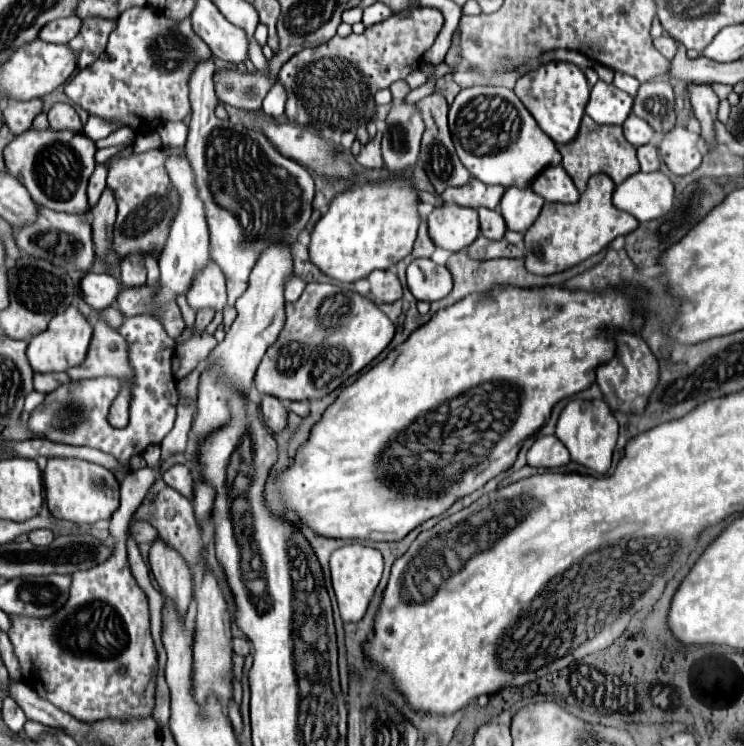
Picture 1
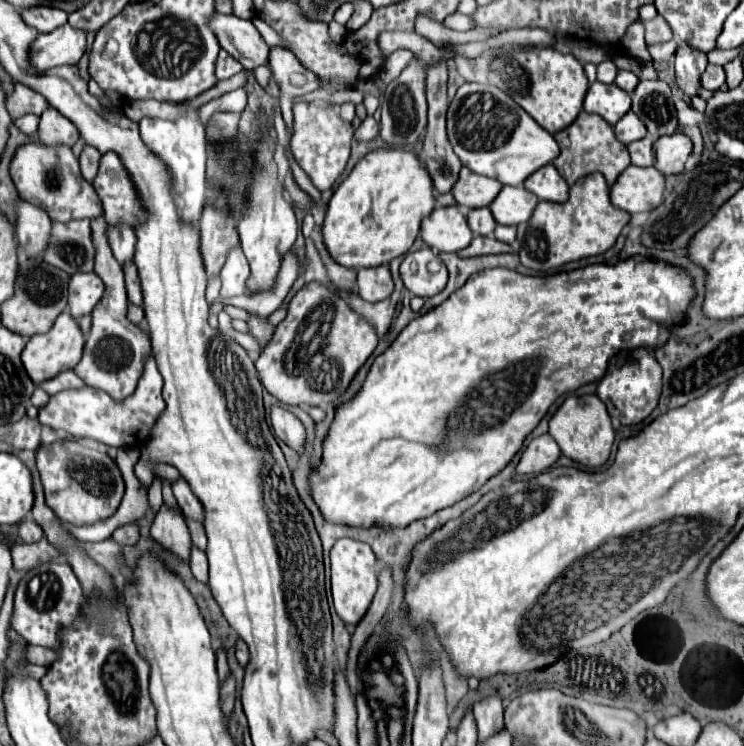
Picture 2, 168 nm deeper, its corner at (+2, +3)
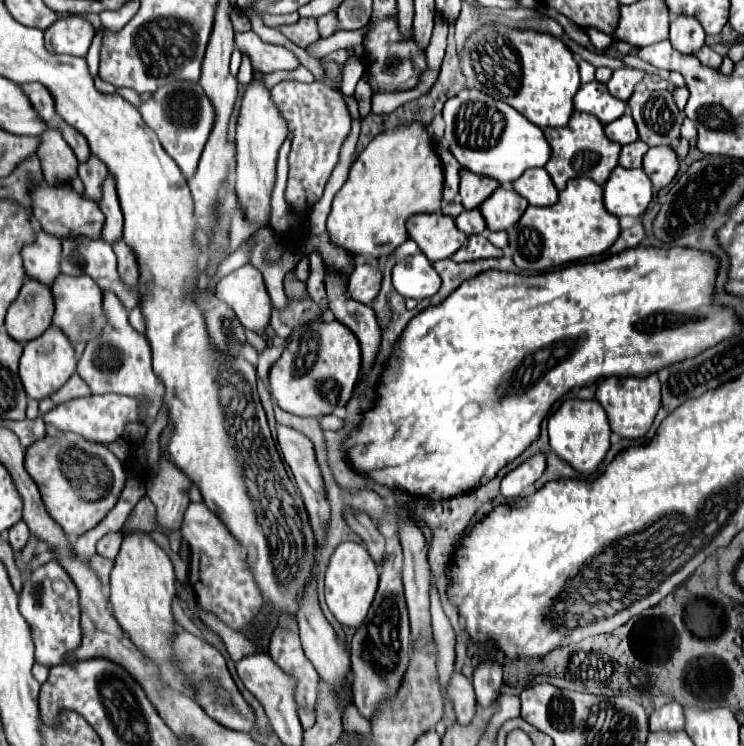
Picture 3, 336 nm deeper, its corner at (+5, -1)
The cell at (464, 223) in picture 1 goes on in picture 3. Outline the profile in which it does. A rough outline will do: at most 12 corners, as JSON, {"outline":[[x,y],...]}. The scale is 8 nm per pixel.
{"outline":[[442,212],[408,218],[408,238],[430,262],[450,258],[466,242]]}

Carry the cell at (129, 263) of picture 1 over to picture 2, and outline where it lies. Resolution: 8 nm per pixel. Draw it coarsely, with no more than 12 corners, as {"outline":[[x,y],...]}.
{"outline":[[129,226],[107,230],[115,260],[133,262],[137,236]]}

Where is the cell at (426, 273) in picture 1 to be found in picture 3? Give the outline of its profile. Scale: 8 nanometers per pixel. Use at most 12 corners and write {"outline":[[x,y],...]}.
{"outline":[[422,252],[396,264],[398,294],[430,298],[440,276]]}

